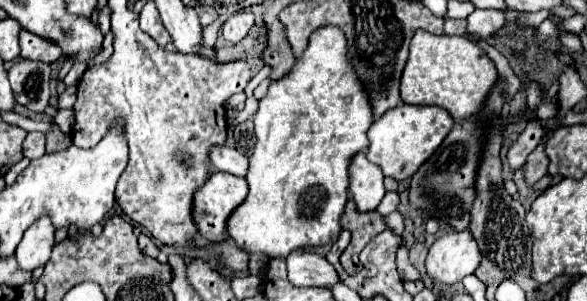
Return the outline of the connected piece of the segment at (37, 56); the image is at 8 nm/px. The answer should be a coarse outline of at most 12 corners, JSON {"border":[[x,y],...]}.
{"border":[[20,30],[22,58],[52,64],[62,56],[56,44]]}

